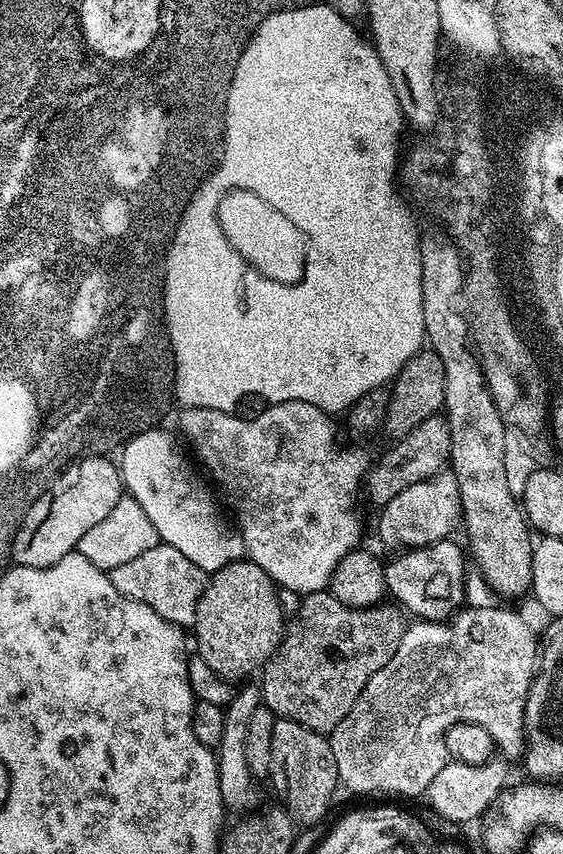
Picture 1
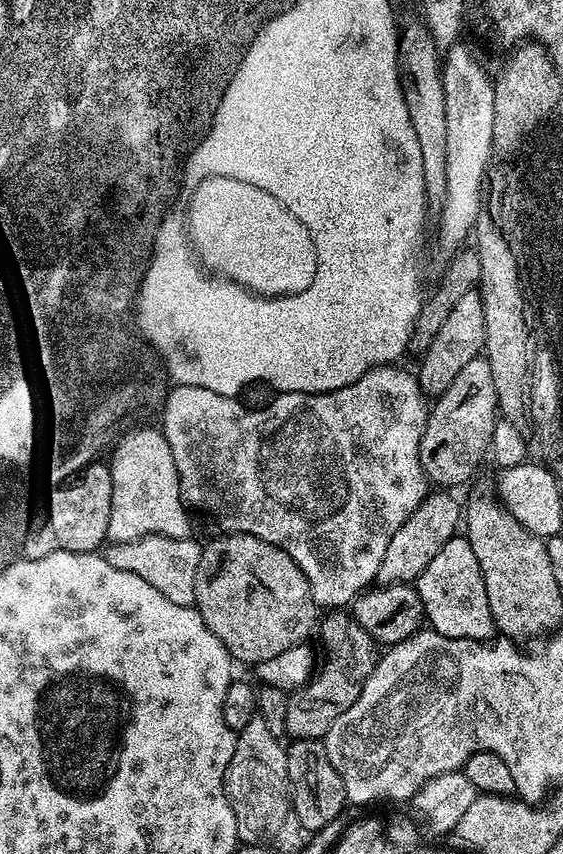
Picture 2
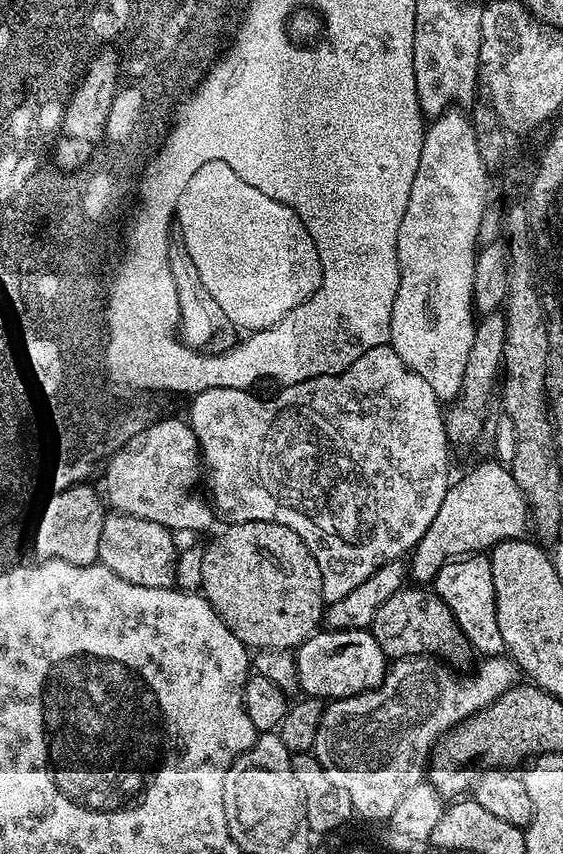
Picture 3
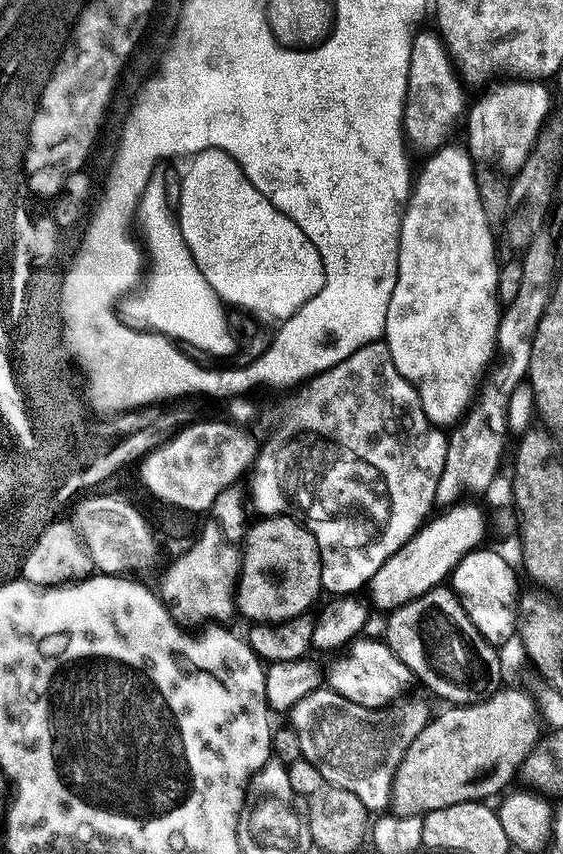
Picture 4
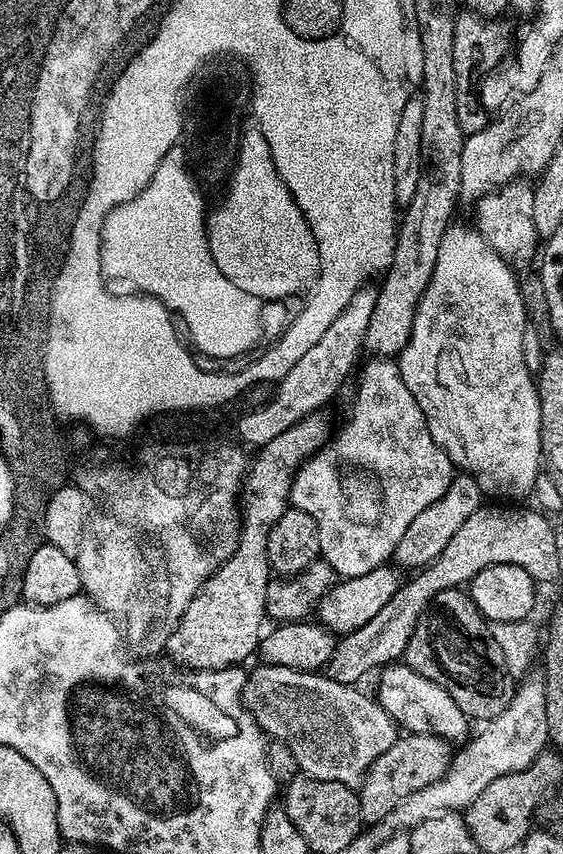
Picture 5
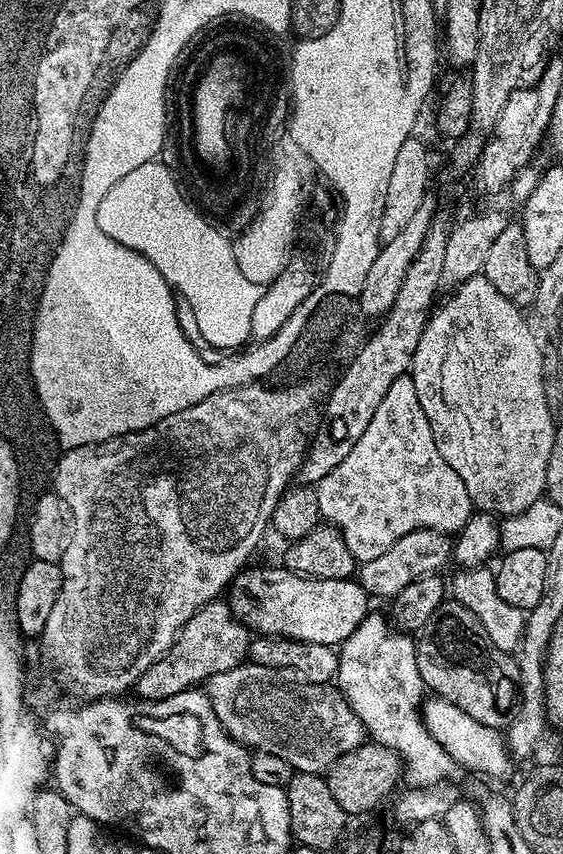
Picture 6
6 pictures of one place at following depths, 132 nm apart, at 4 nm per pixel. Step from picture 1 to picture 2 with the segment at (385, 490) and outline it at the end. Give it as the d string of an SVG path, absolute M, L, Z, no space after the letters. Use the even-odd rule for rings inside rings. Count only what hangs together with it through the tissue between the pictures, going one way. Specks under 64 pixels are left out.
M460 372L431 405L420 443L420 461L429 481L441 489L452 490L455 484L466 483L489 451L498 409L494 386L491 382L483 383L471 392L471 378Z

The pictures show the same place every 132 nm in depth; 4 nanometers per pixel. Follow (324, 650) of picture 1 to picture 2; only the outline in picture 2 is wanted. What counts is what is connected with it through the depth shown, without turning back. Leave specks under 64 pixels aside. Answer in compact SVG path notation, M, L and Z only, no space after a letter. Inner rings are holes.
M348 614L325 616L328 617L319 621L318 636L320 632L320 640L328 651L328 657L321 668L319 665L312 679L288 698L284 731L292 740L318 740L326 735L337 718L354 706L360 687L376 668L378 645L370 634L366 634L364 627Z

